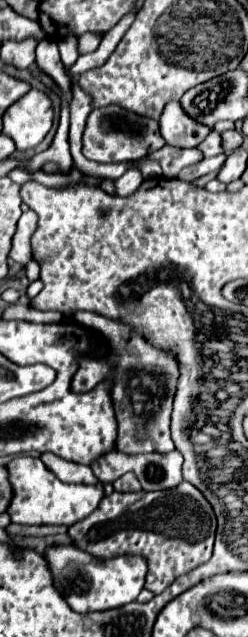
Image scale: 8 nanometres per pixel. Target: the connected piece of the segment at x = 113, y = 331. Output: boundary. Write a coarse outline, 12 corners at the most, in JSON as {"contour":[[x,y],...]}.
{"contour":[[74,320],[104,332],[114,356],[80,356],[72,390],[114,382],[116,448],[170,452],[174,358],[122,322]]}

